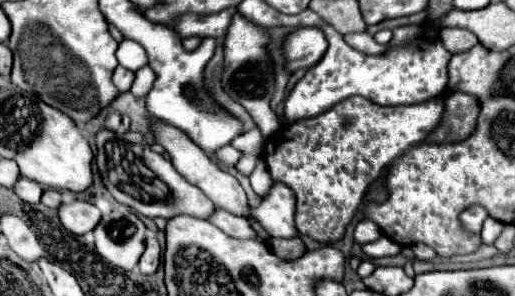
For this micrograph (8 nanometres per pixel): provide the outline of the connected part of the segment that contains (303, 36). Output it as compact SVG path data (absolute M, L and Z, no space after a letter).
M316 27L298 29L290 33L284 43L284 53L290 71L316 65L322 59L324 51L326 51L326 37Z

